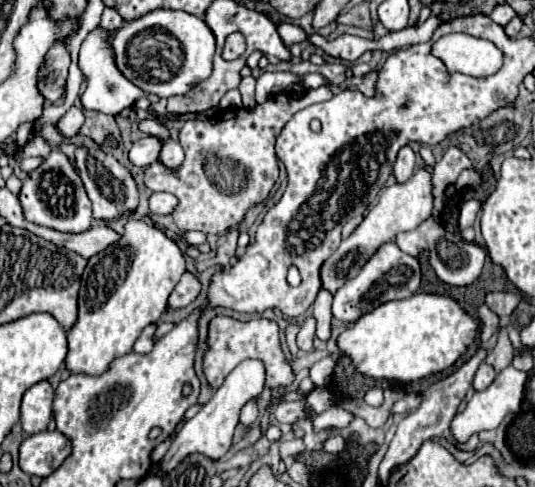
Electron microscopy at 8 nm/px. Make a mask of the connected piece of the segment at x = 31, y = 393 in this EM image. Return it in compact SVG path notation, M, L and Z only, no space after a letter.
M40 381L24 393L20 423L28 435L46 431L52 417L52 401L54 389L48 381Z

